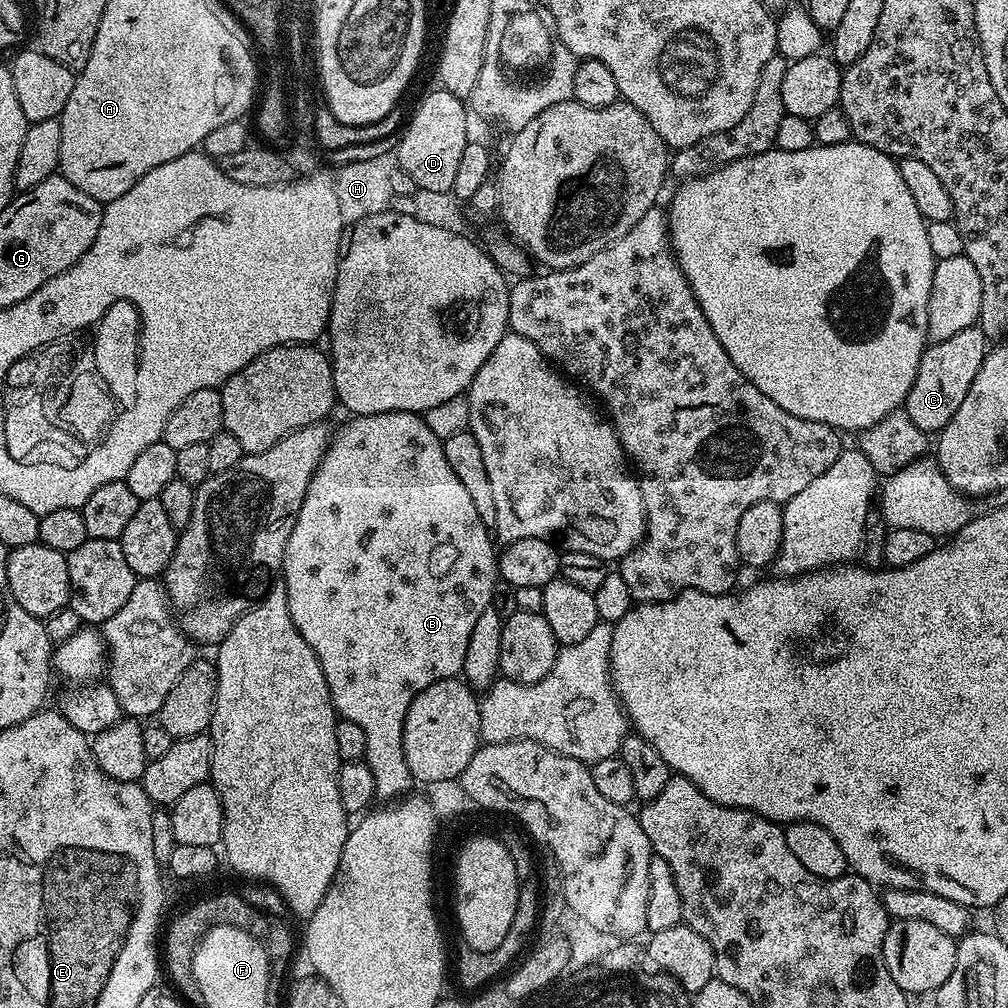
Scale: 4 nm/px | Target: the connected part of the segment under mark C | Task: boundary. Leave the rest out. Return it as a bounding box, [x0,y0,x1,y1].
[902,326,986,434]

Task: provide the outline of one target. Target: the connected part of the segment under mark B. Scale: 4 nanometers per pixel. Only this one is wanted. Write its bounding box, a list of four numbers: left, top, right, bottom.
[282,412,498,802]

